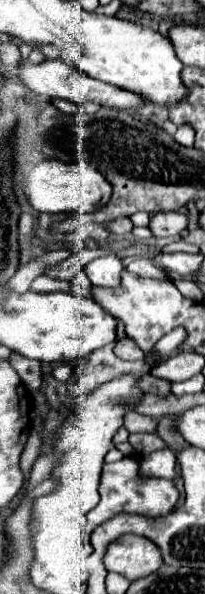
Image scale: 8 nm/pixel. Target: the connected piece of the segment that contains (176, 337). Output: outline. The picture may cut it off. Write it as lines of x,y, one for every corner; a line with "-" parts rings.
184,327
172,329
170,333
166,333
166,335
156,343
154,355
150,353
150,355
144,357
144,363
146,363
150,369
156,367
156,365
160,365
160,359
172,357
172,355
178,353
178,349
180,349
180,345
186,341
186,337
188,337
188,331
186,331

